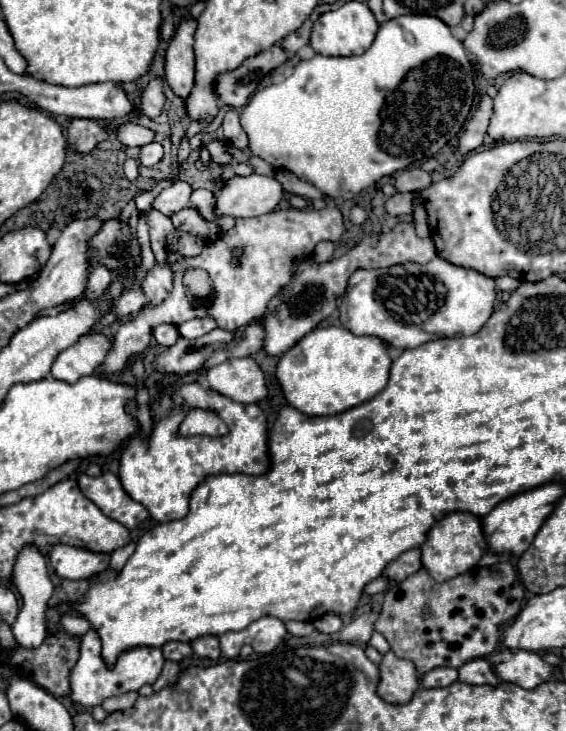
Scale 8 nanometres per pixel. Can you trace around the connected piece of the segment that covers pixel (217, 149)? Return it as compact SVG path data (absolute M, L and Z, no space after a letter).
M212 139L212 141L208 141L208 143L202 145L202 147L208 149L208 153L210 153L210 157L212 157L212 163L216 163L216 165L220 165L220 167L230 165L232 159L234 159L234 157L228 153L226 143L222 143L222 141L218 141L218 139Z

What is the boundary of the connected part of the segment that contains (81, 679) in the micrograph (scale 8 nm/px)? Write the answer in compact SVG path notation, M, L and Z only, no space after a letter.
M90 629L84 637L82 637L82 647L80 647L80 659L74 665L74 669L70 671L70 699L74 703L80 703L84 707L96 707L100 705L104 699L114 697L114 695L122 695L128 691L138 691L142 685L146 683L154 683L162 671L162 651L158 647L132 647L126 649L118 655L116 663L112 669L106 667L106 661L102 659L102 643L100 637L94 629Z

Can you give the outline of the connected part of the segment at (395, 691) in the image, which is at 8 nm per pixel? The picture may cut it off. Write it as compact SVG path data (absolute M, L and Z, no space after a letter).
M388 651L380 665L380 681L376 693L388 703L408 703L414 691L420 687L420 677L414 671L414 663L408 659L396 657Z

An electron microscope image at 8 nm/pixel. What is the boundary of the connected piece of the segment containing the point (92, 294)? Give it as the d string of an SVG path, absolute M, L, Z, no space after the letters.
M106 267L90 269L88 283L86 283L86 291L84 291L84 299L94 301L94 299L98 299L100 295L104 295L102 291L106 291L106 287L110 285L110 281L112 281L112 273L110 273Z

